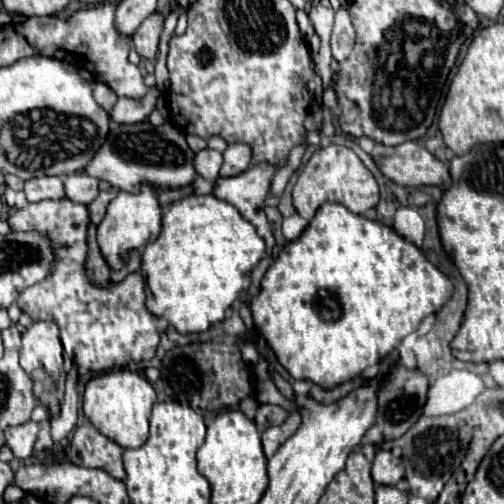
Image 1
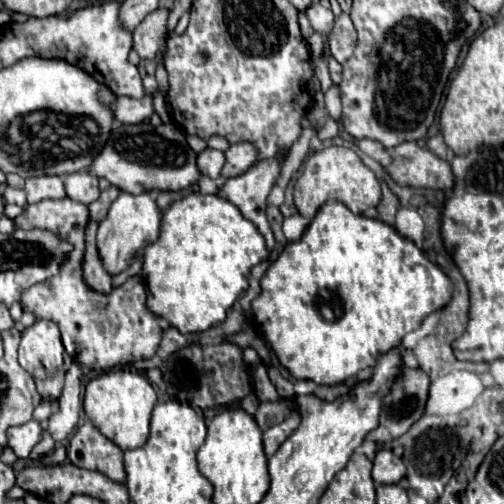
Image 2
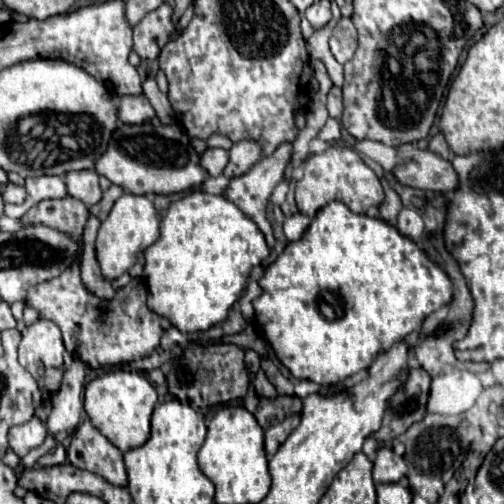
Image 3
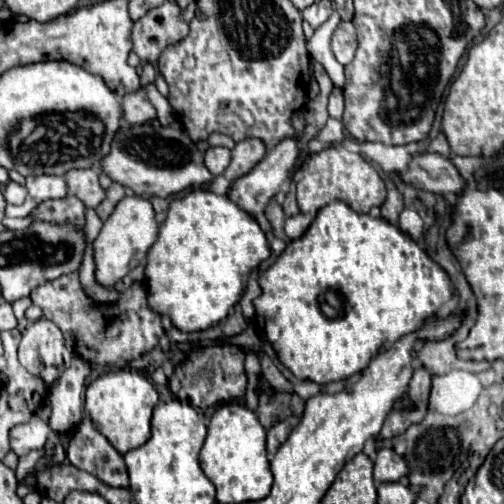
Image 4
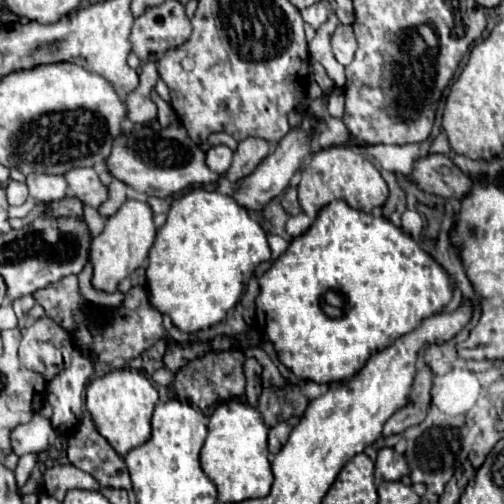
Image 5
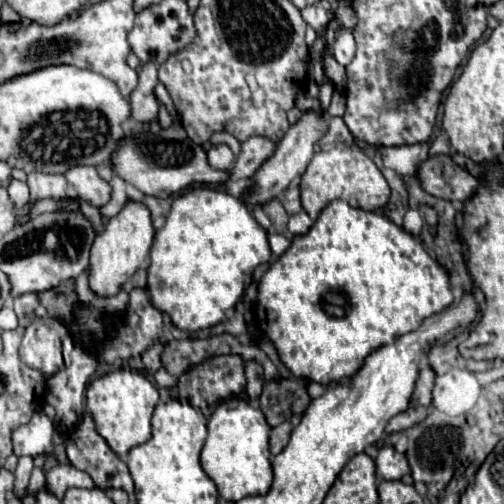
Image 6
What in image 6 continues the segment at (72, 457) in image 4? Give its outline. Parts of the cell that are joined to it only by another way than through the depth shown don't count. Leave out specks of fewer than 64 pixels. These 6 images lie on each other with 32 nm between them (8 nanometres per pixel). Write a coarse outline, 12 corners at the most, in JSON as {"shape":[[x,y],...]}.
{"shape":[[86,412],[66,440],[72,466],[98,488],[134,492],[126,462]]}

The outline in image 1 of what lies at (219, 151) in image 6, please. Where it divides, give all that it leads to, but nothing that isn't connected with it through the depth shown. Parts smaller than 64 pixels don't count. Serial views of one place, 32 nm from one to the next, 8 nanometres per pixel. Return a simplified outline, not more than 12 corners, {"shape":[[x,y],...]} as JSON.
{"shape":[[216,150],[196,154],[196,176],[216,180],[222,154]]}

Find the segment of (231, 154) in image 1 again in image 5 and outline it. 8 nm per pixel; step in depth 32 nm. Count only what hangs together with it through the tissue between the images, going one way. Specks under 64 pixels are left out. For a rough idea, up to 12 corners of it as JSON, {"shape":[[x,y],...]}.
{"shape":[[262,138],[238,142],[224,176],[230,182],[248,176],[266,158]]}

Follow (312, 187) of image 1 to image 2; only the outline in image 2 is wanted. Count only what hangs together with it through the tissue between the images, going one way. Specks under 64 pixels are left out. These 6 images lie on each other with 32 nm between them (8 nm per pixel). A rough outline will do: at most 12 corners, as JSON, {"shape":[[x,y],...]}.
{"shape":[[328,146],[306,160],[294,186],[312,220],[330,200],[362,214],[380,184],[352,148]]}

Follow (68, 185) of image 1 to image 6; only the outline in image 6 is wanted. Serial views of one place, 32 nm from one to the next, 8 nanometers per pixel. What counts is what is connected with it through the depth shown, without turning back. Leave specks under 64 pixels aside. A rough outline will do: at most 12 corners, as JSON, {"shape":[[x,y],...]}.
{"shape":[[94,166],[64,176],[80,200],[96,208],[110,200],[110,184]]}

